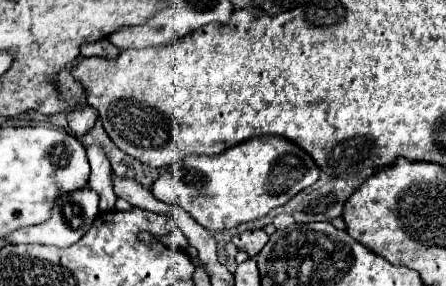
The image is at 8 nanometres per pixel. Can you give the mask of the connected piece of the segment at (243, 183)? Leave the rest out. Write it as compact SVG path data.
M255 136L235 148L229 148L227 152L221 152L219 156L185 156L185 160L175 162L161 172L151 192L155 194L157 200L175 204L185 212L189 212L203 228L217 232L265 216L269 210L283 206L295 194L315 184L317 180L319 180L319 166L297 144L291 144L291 140L283 140L283 136Z

